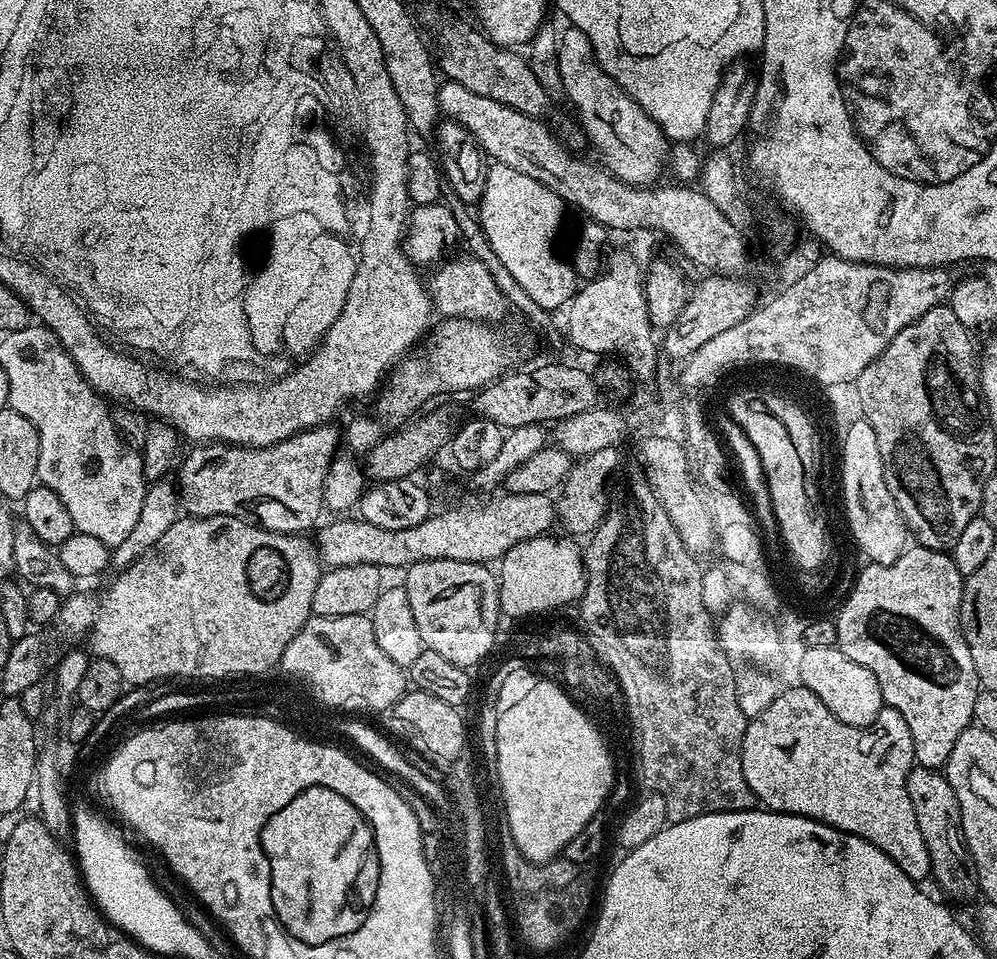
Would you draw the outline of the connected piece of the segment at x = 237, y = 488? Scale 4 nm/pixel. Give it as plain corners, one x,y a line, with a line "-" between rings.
319,424
265,448
223,442
193,447
180,468
181,509
189,516
247,518
275,532
304,534
307,528
315,529
321,523
320,512
325,511
324,479
338,455
336,447
342,444
341,429
332,427

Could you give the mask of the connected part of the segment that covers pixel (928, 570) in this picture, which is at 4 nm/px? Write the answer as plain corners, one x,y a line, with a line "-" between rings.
919,546
909,547
899,556
892,566
883,568
868,568
864,572
864,580
851,585
850,591
840,604
835,613
836,622
836,647
846,654
853,662
858,662
858,666
866,666
874,678
878,678
878,686
882,686
882,698
887,707
898,710
902,718
906,718
906,726
910,730
910,738
914,742
915,763
921,768
943,769
950,758
950,750
954,750
954,742
958,742
958,734
966,730
972,723
974,714
974,698
978,698
981,692
980,679
974,670
974,658
970,658
970,650
966,646
966,638
960,629
960,603
964,593
965,577
961,576
958,566
954,566
951,555
947,551
935,548
922,548

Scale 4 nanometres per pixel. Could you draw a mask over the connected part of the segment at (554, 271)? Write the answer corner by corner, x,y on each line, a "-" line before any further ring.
492,162
484,173
478,211
478,221
491,249
515,281
539,306
549,310
563,309
578,291
578,277
573,265
564,264
563,258
556,253
556,235
566,211
560,196
542,182
530,178
530,174

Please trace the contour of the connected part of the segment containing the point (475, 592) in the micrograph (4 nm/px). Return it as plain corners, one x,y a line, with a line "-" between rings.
423,560
411,565
406,572
408,577
402,580
406,598
410,598
414,623
418,625
418,634
422,634
424,647
434,650
434,654
442,654
442,658
454,662
454,666
475,669
475,664
486,659
488,651
497,643
494,628
501,619
502,589
498,583
497,573
492,573
490,569
488,564
461,560

